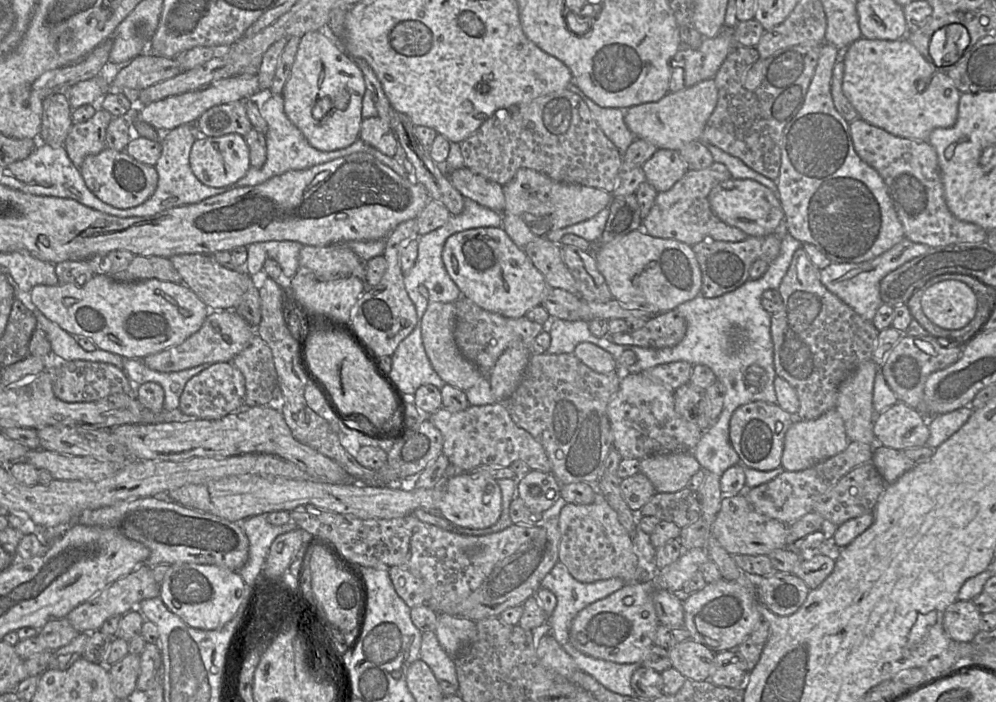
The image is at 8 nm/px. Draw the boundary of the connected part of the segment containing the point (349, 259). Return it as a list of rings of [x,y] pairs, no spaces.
[[[342,243],[328,246],[304,245],[298,261],[299,267],[309,269],[319,280],[356,276],[365,281],[365,263]]]

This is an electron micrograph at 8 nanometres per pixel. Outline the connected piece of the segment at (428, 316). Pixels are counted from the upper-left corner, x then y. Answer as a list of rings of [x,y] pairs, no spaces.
[[[454,302],[430,303],[422,318],[422,341],[430,363],[440,378],[446,384],[466,391],[473,387],[483,377],[483,374],[474,363],[467,360],[460,352],[454,337],[455,325],[456,308]]]

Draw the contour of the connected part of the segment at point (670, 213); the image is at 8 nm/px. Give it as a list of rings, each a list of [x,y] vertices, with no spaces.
[[[717,162],[702,170],[688,170],[668,191],[657,193],[653,206],[642,220],[642,229],[653,237],[674,239],[691,247],[704,240],[745,240],[748,237],[745,232],[724,223],[713,213],[708,199],[713,187],[731,177],[727,167]]]

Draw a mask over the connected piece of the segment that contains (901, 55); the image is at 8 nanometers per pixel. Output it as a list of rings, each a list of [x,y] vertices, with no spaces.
[[[861,37],[840,51],[840,59],[844,61],[843,93],[858,117],[866,122],[895,136],[917,141],[928,141],[935,128],[949,128],[956,123],[962,93],[947,72],[929,63],[906,37],[892,41]]]

